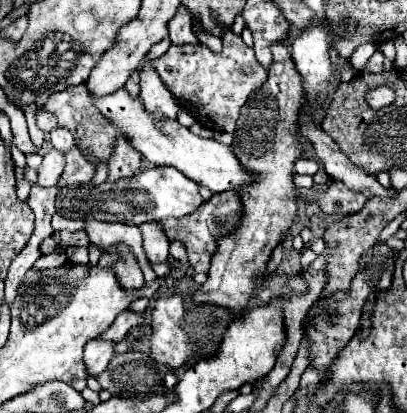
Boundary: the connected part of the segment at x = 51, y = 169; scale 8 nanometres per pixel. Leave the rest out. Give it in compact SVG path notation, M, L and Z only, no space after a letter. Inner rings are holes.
M51 150L45 158L43 158L43 164L39 166L37 170L37 186L41 188L51 188L51 186L57 186L57 180L61 176L65 168L65 158L61 152L57 150Z

